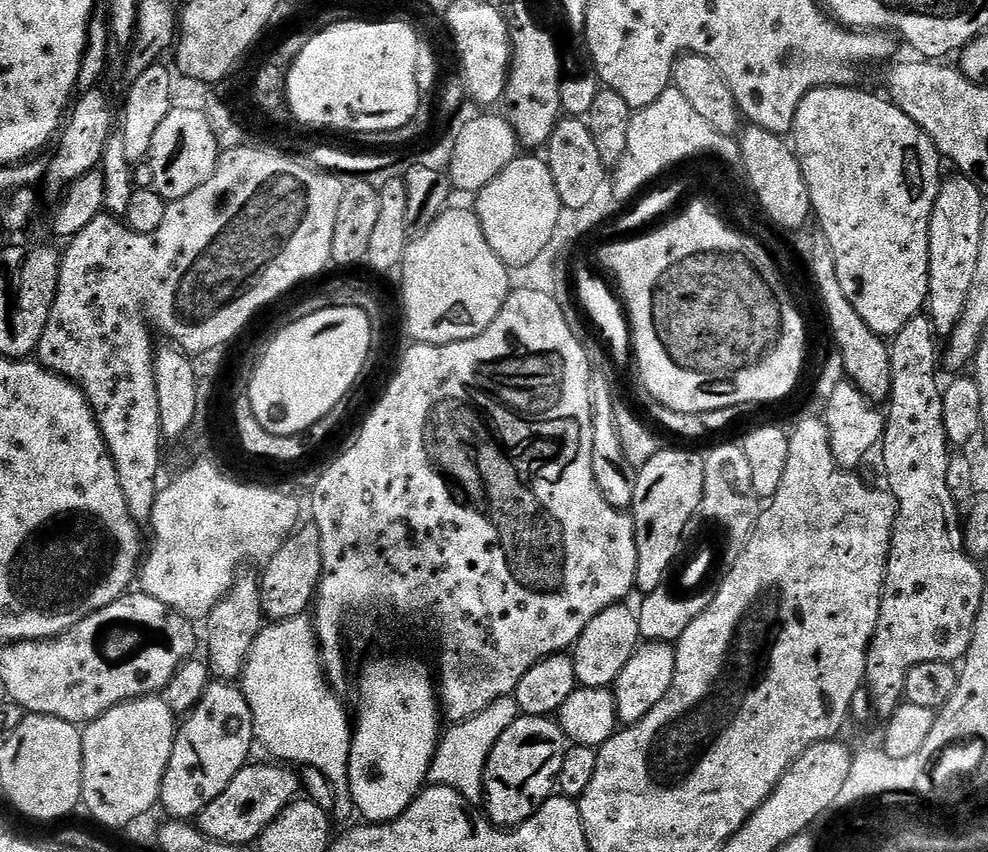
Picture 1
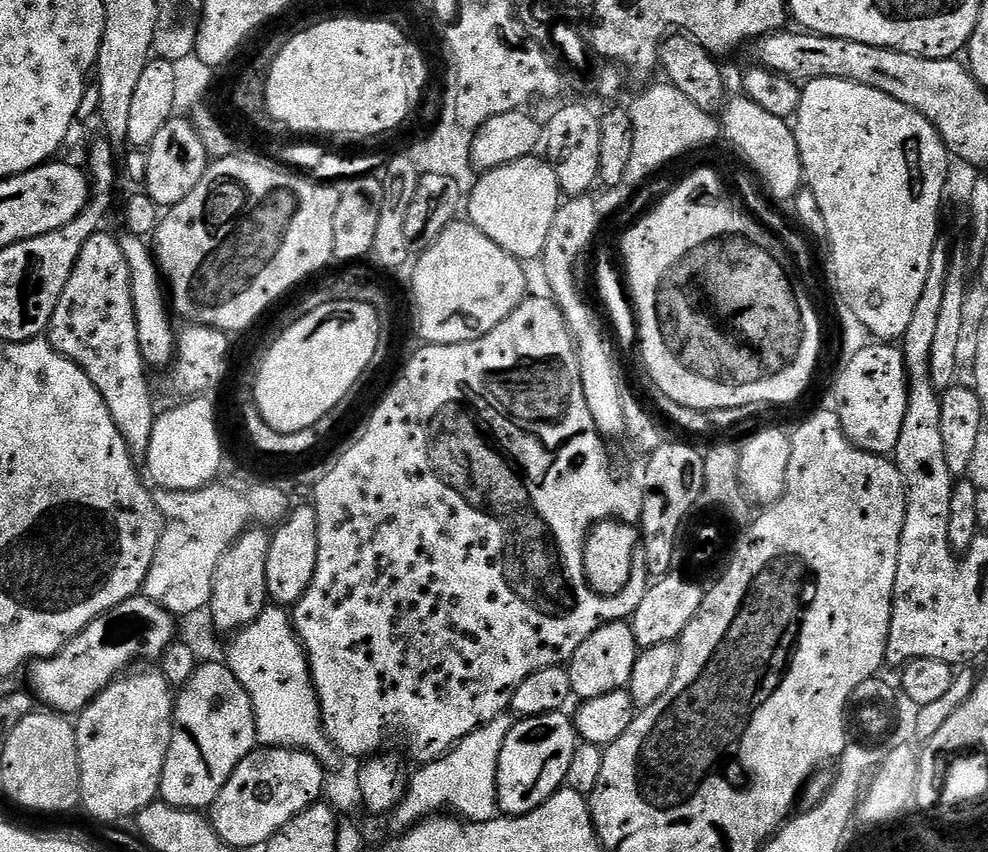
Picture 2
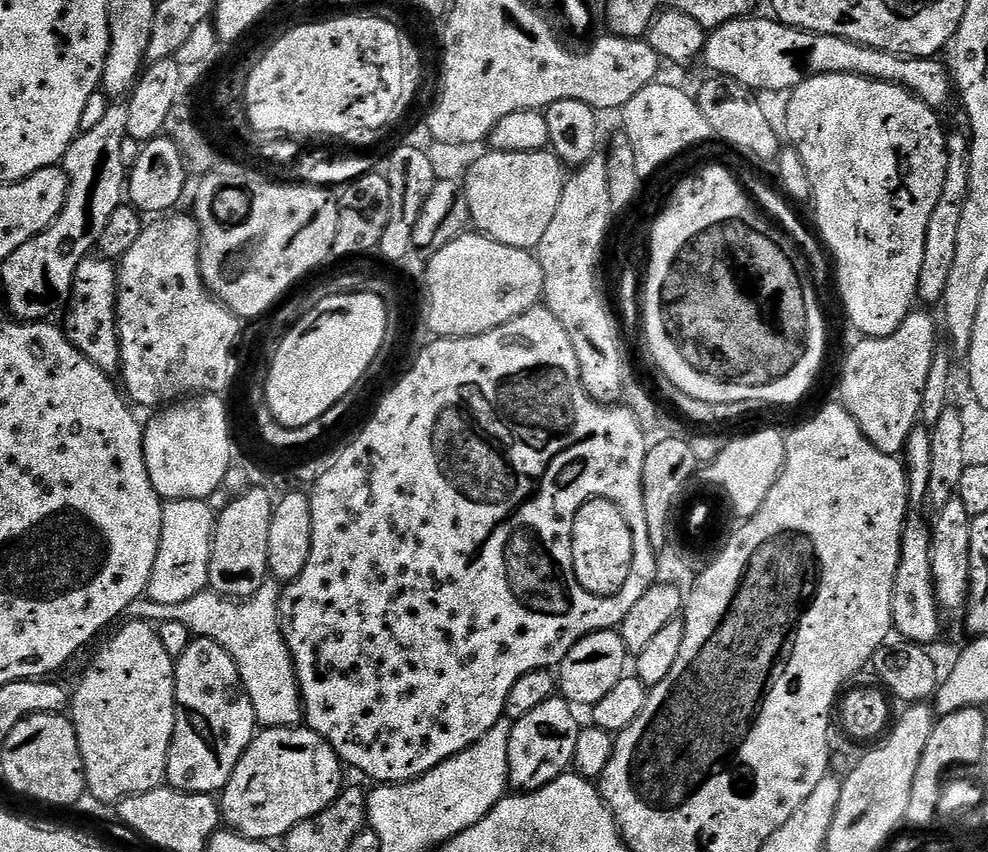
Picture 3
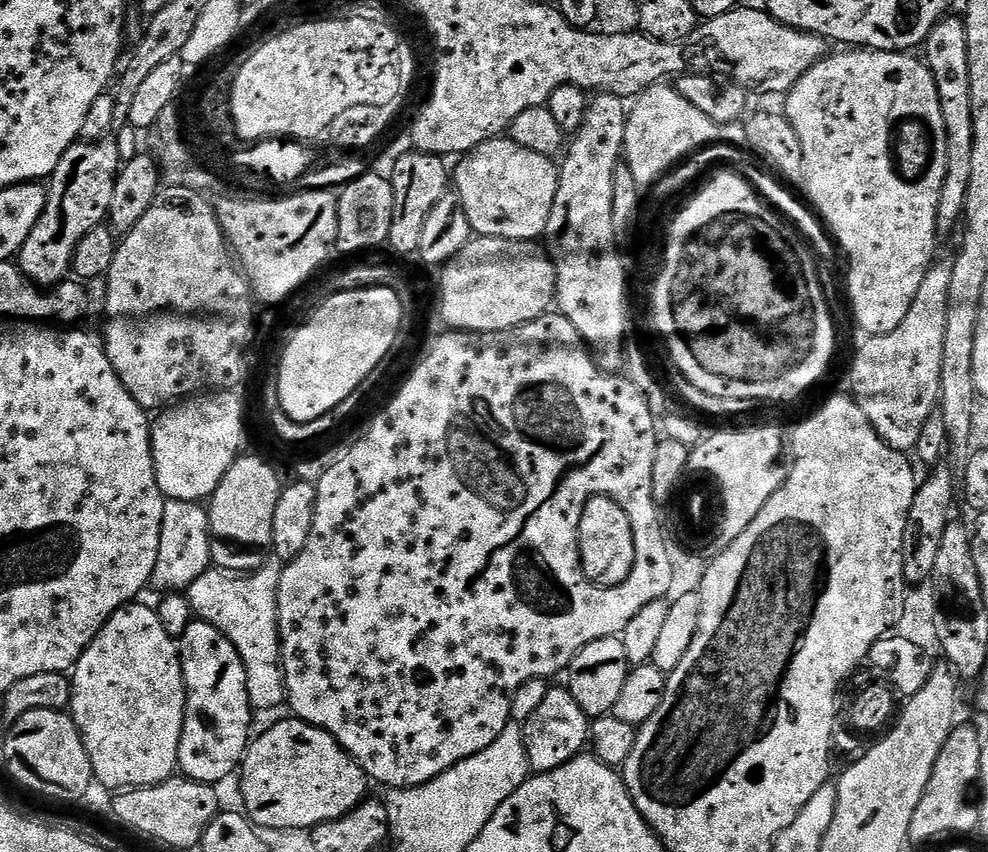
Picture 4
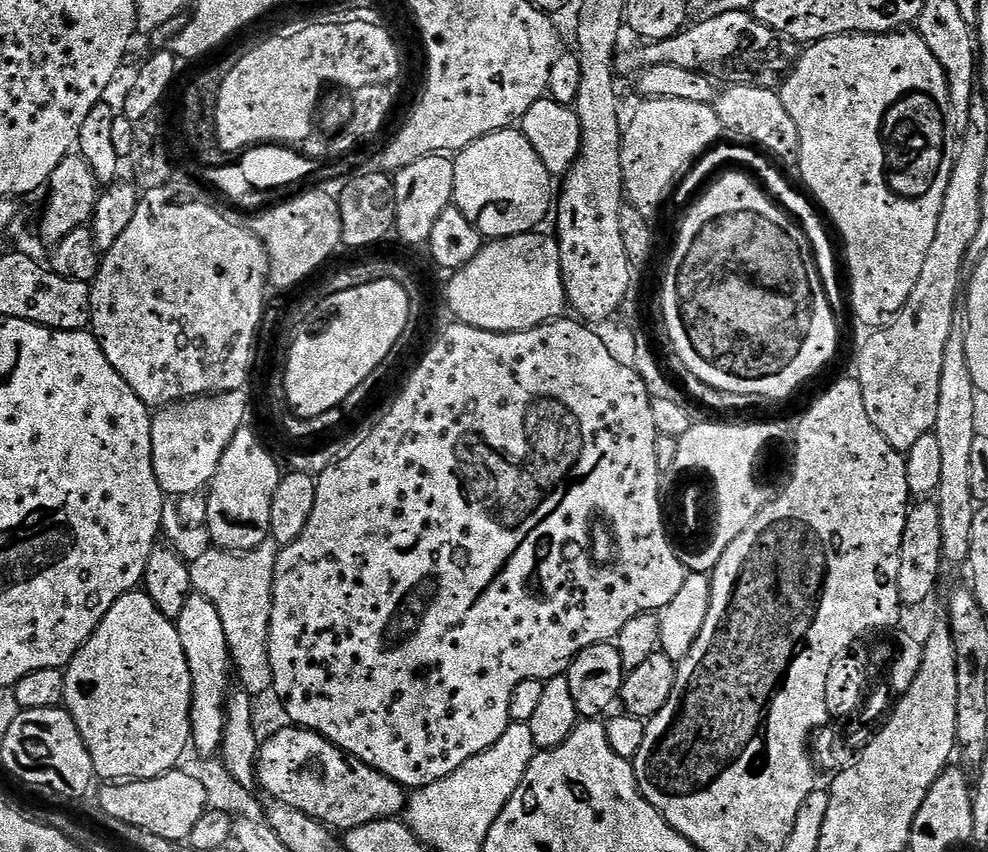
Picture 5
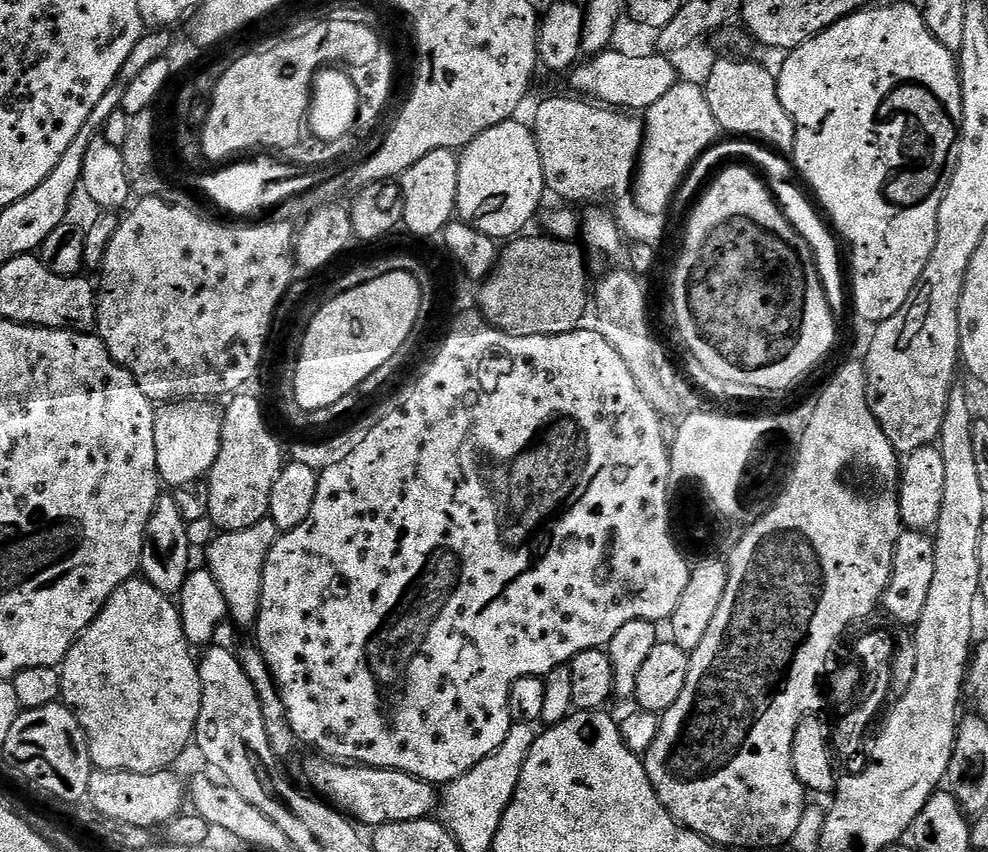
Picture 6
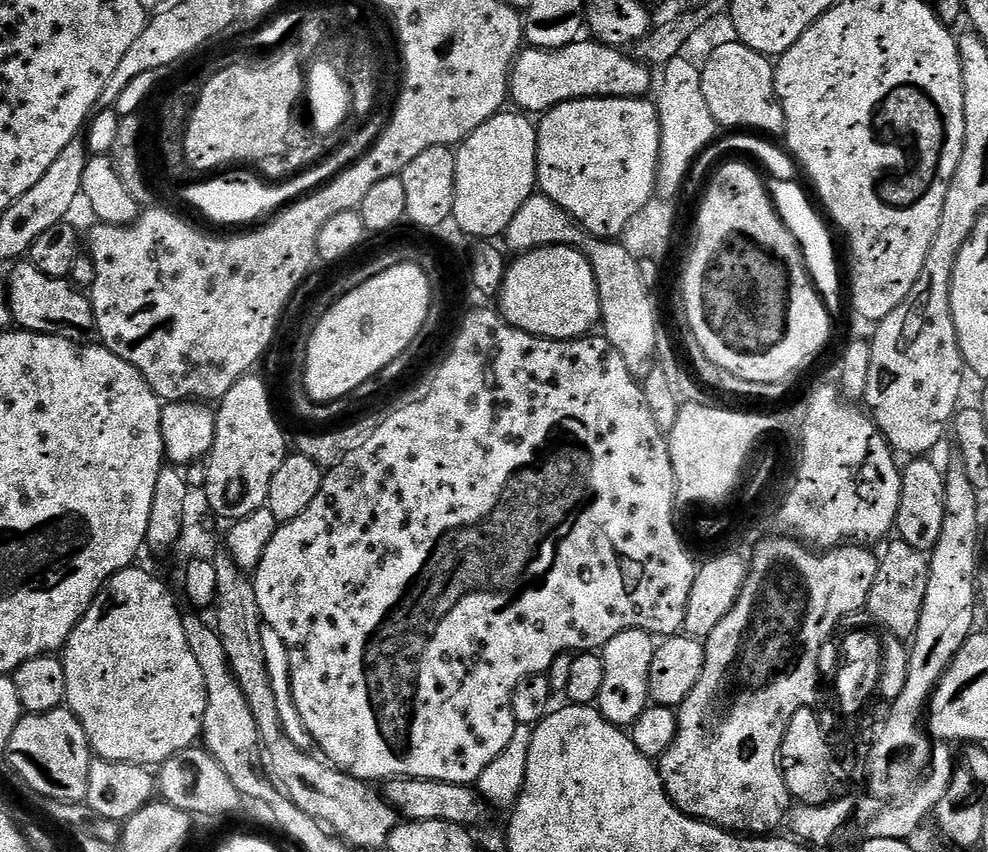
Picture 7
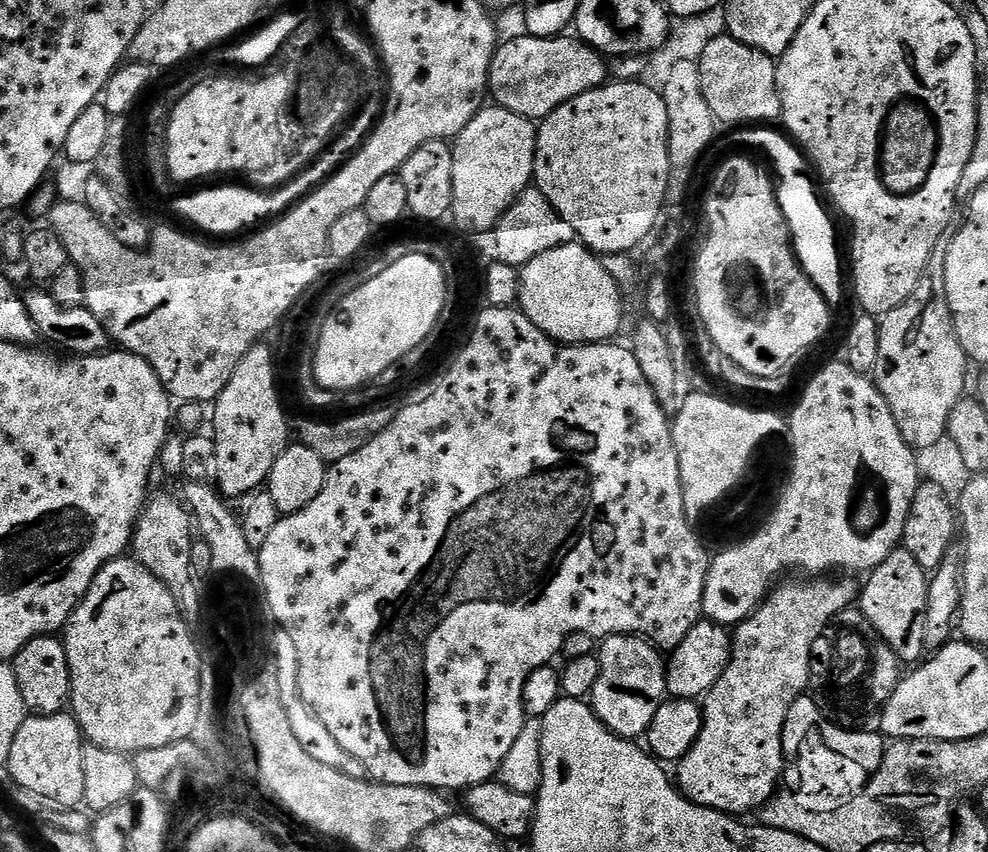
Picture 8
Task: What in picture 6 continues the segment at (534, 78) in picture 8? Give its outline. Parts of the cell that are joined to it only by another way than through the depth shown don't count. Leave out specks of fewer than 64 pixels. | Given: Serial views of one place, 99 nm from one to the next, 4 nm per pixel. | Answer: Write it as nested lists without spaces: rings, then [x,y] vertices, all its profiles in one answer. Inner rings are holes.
[[[611,50],[599,52],[598,55],[577,63],[572,68],[570,77],[581,97],[591,98],[613,110],[627,110],[632,114],[643,113],[654,106],[654,102],[658,102],[658,98],[663,98],[665,94],[670,94],[670,90],[674,90],[678,82],[674,66],[667,55],[655,54],[648,58],[633,59]]]

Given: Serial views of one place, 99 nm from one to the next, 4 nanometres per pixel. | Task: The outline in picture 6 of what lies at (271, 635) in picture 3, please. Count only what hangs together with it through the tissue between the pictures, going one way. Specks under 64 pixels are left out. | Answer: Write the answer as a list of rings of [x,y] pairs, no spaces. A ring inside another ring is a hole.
[[[266,518],[262,522],[254,522],[254,526],[246,526],[246,530],[221,531],[208,543],[207,570],[214,582],[218,582],[218,590],[222,590],[230,620],[244,628],[251,629],[256,623],[256,615],[260,613],[262,574],[266,558],[280,534],[275,522]]]

